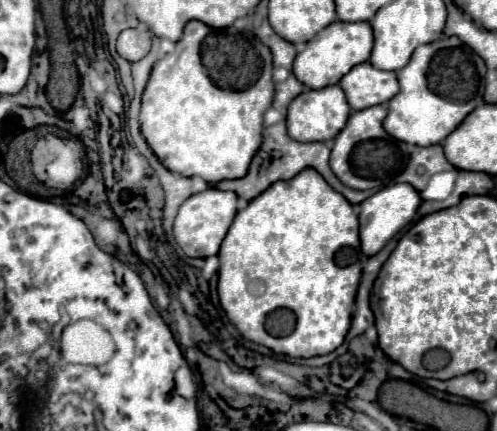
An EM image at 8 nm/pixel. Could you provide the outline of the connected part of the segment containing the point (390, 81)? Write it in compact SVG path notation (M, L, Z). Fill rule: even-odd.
M364 62L340 80L340 88L352 110L364 110L394 98L398 94L398 80L394 72L378 70L370 62Z

